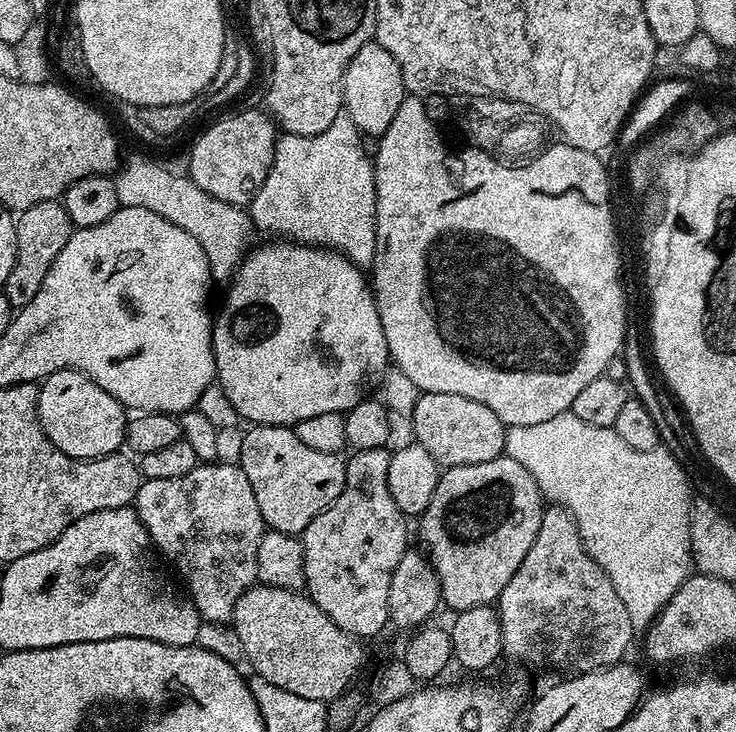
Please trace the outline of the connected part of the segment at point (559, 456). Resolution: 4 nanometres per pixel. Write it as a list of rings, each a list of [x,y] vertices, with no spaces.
[[[571,410],[558,414],[554,418],[546,418],[546,422],[538,422],[535,426],[509,427],[504,434],[504,451],[514,462],[518,462],[518,466],[526,466],[526,470],[530,470],[545,501],[563,508],[572,516],[574,523],[577,524],[577,530],[580,531],[580,536],[584,540],[585,550],[606,574],[606,578],[610,578],[618,598],[626,606],[626,614],[630,614],[633,629],[647,630],[666,606],[666,602],[670,602],[670,598],[674,598],[678,586],[682,586],[682,582],[686,582],[694,572],[692,543],[690,542],[690,518],[692,517],[694,493],[692,493],[691,486],[688,485],[688,476],[684,473],[683,466],[672,457],[675,455],[664,446],[645,452],[630,450],[630,446],[626,446],[626,442],[622,442],[622,438],[618,438],[615,428],[590,426],[586,422],[582,422],[582,418],[575,416]]]

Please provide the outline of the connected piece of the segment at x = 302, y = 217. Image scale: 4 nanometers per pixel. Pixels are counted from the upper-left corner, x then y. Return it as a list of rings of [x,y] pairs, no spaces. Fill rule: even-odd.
[[[342,114],[322,130],[322,134],[299,136],[284,134],[276,141],[274,162],[262,190],[250,205],[252,223],[261,232],[277,232],[288,242],[310,244],[341,252],[357,266],[371,265],[376,258],[376,170],[373,157],[364,149],[365,137],[347,114]]]

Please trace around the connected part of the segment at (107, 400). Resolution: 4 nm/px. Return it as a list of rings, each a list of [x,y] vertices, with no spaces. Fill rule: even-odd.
[[[63,368],[45,378],[39,389],[40,425],[46,438],[50,438],[62,454],[75,460],[97,460],[119,453],[125,447],[129,417],[124,405],[106,394],[89,376]]]

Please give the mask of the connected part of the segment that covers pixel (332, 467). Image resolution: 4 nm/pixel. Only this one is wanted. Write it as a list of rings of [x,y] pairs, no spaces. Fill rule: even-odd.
[[[257,424],[240,440],[238,466],[250,478],[250,487],[271,531],[302,534],[346,486],[346,460],[340,454],[322,454],[302,443],[295,430],[279,424]]]

